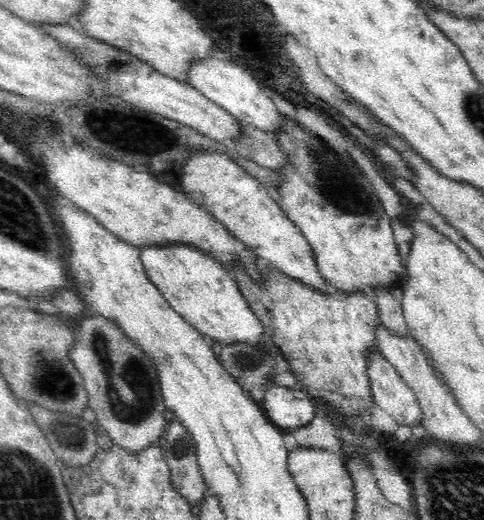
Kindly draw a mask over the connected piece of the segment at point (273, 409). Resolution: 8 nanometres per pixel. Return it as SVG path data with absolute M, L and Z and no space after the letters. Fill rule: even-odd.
M270 384L261 407L269 420L280 428L295 429L310 424L316 402L300 387Z

